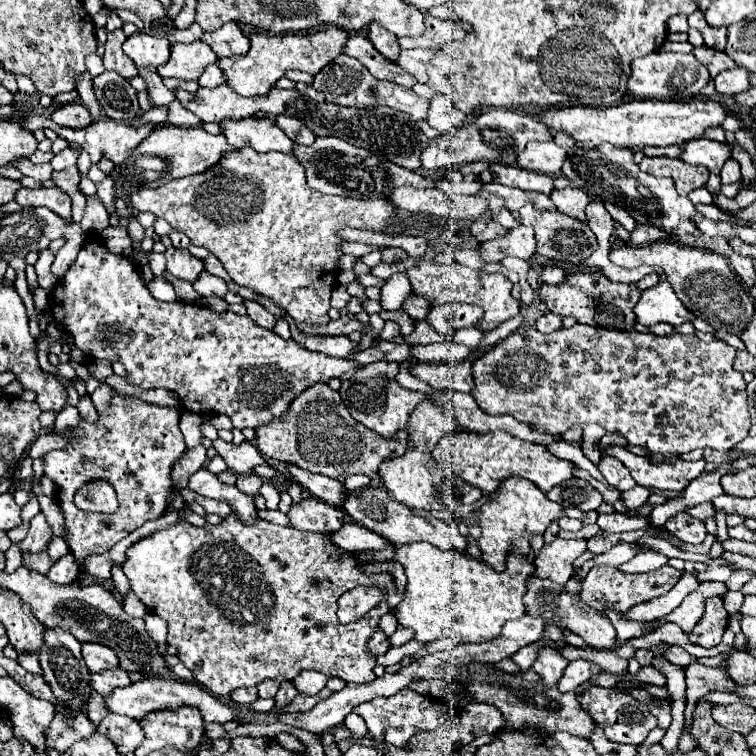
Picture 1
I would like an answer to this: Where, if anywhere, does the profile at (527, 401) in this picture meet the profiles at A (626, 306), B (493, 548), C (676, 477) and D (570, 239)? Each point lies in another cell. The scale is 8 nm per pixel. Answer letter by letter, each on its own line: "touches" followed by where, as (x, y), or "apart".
A: touches (604, 327)
B: apart
C: touches (663, 460)
D: apart

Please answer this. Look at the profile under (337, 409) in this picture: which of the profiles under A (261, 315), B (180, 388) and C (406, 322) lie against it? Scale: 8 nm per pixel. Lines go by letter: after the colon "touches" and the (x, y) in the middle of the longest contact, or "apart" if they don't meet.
A: apart
B: touches (291, 402)
C: apart

